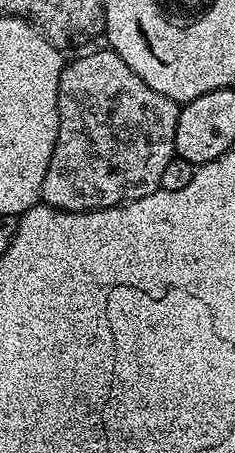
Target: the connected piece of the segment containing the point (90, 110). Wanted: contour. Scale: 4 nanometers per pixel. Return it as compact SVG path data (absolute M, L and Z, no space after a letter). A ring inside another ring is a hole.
M103 46L100 52L87 52L76 60L68 59L61 70L57 110L59 129L45 182L41 193L42 203L66 212L92 212L98 208L112 208L128 204L131 200L145 198L160 191L161 173L171 160L176 159L175 135L180 105L145 86L116 52ZM148 124L155 132L143 132Z

